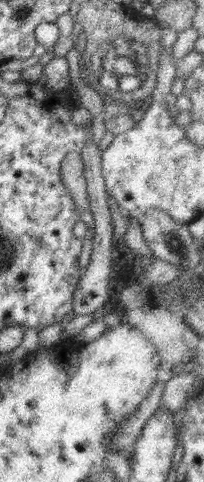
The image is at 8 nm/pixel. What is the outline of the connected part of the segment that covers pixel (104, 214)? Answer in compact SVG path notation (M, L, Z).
M93 121L83 123L84 127L88 127L88 133L90 133L90 139L88 140L85 150L80 154L82 162L84 163L85 179L87 180L87 194L89 194L89 204L91 205L91 213L95 219L95 228L93 231L93 237L95 241L92 245L92 253L89 265L86 271L81 275L79 283L77 283L77 289L73 295L72 311L76 315L92 315L94 311L97 311L99 307L105 303L105 299L109 296L109 276L112 272L112 246L113 241L113 221L110 209L107 204L107 192L105 189L104 179L101 171L101 154L96 144L94 143L94 137L92 132Z

